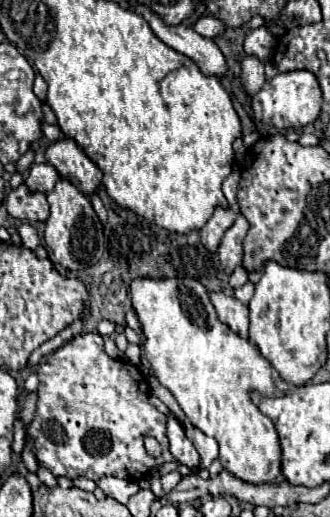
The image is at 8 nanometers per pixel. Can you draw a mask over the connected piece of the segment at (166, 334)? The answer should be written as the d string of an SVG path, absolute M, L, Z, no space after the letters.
M139 278L131 282L133 308L141 320L145 334L145 354L153 366L157 380L171 390L185 416L195 428L213 436L219 444L219 462L235 478L251 484L275 484L281 476L281 446L273 422L259 412L251 402L251 392L259 390L265 396L275 396L271 378L271 364L259 354L255 344L239 338L227 324L219 322L217 312L209 300L209 292L193 278L149 280Z

